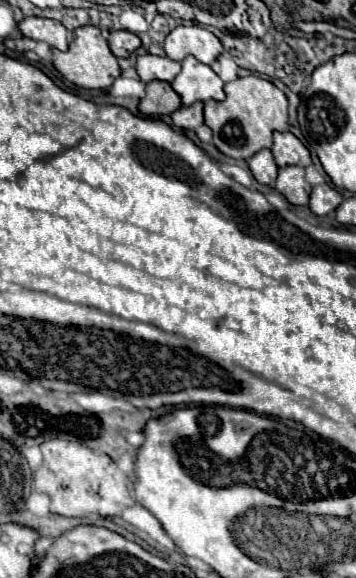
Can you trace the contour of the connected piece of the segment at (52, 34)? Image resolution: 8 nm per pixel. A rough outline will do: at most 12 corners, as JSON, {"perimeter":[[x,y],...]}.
{"perimeter":[[25,17],[25,37],[67,49],[67,29],[55,19]]}

